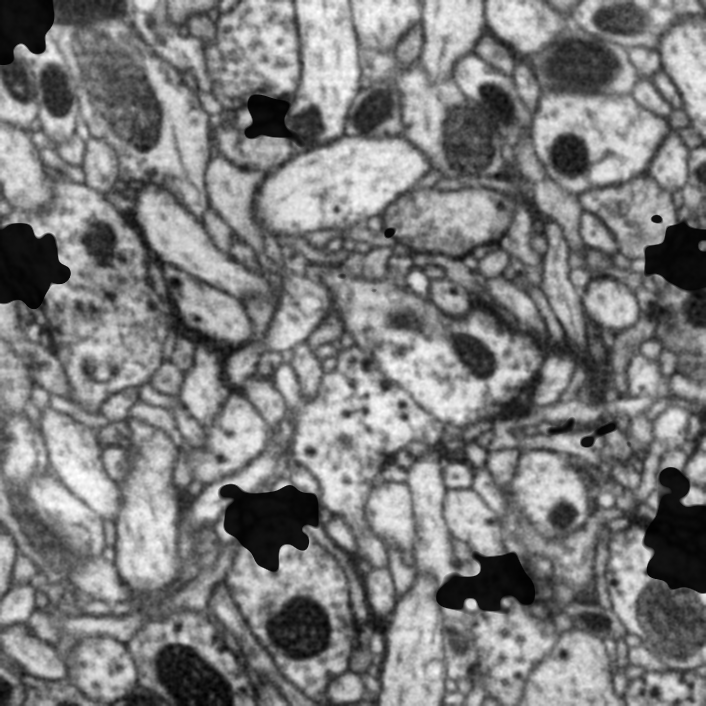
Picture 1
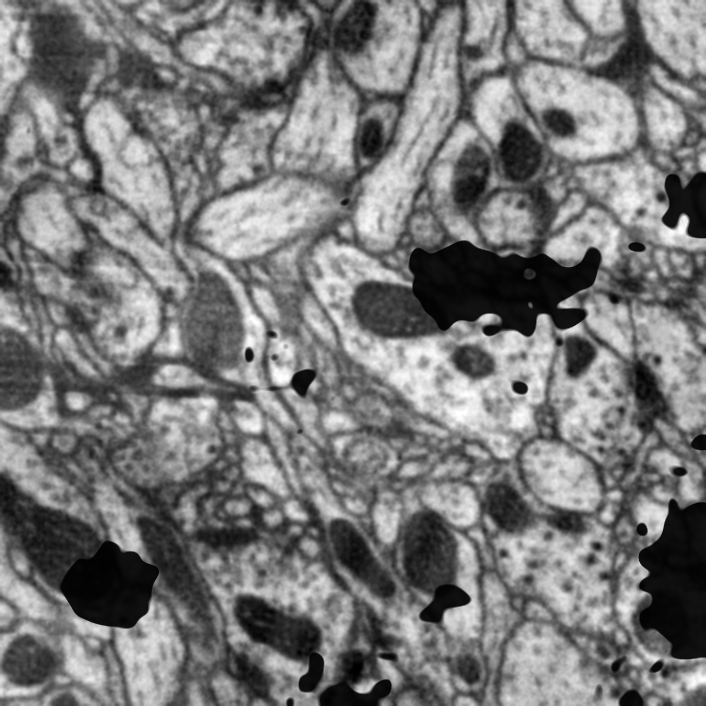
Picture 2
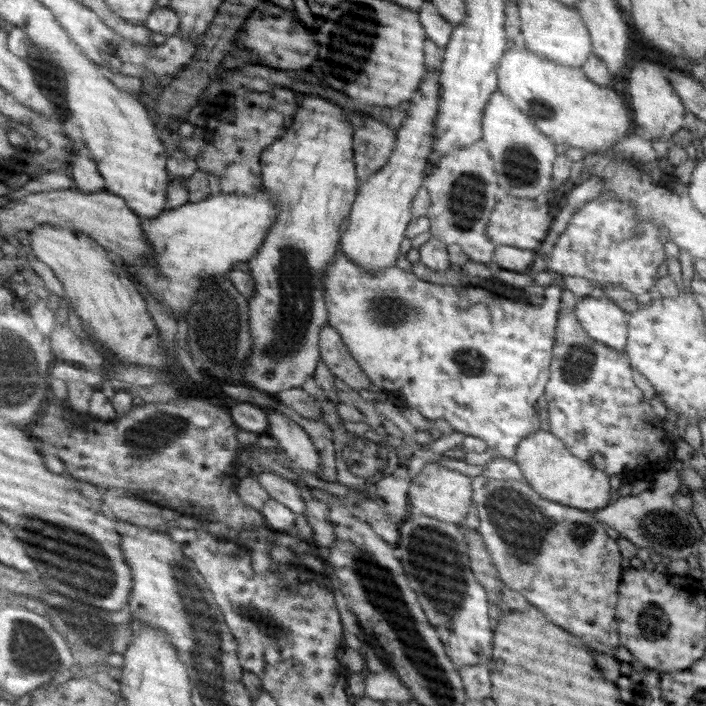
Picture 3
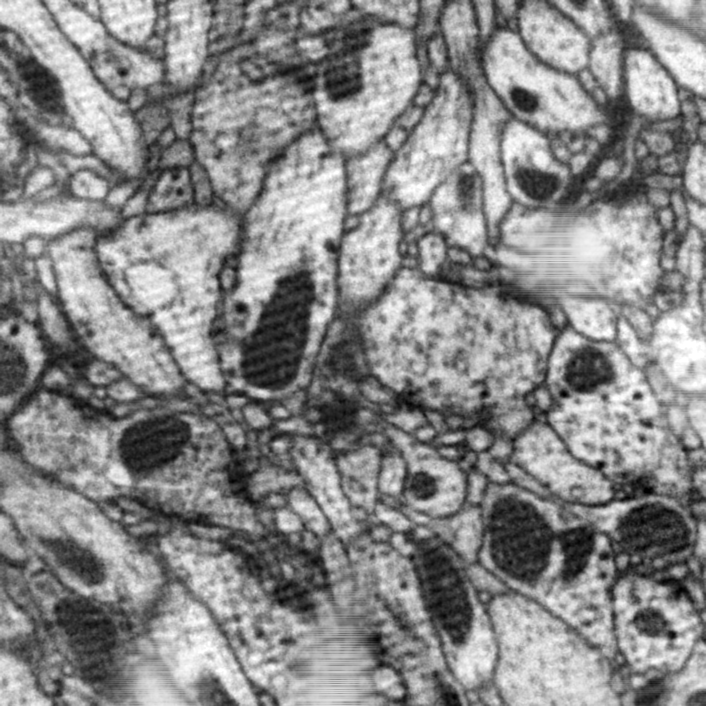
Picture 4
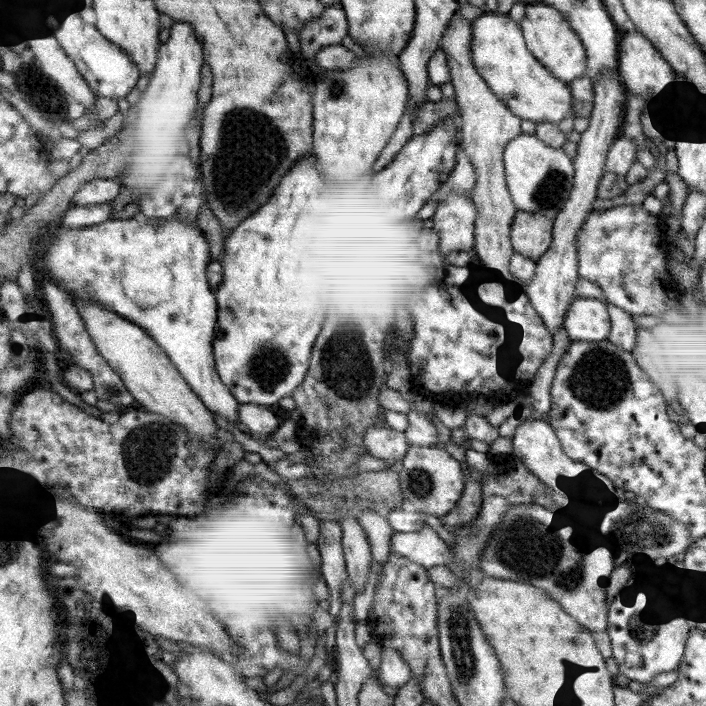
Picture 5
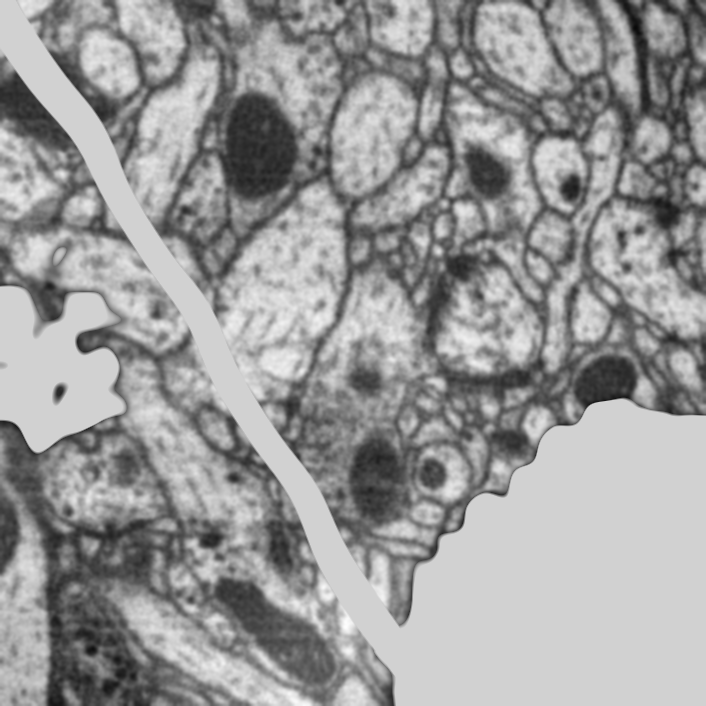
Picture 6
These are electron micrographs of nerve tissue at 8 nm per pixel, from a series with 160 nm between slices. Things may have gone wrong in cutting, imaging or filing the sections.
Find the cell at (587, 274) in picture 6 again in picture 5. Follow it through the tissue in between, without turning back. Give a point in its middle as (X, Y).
(586, 321)

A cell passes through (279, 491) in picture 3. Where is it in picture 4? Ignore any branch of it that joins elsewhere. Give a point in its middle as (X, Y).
(301, 503)

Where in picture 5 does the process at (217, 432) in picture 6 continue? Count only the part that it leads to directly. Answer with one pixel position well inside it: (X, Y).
(152, 271)

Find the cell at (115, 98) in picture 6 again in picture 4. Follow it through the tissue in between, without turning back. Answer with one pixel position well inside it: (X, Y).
(114, 63)

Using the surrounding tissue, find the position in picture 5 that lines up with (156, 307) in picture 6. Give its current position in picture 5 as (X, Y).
(167, 300)

